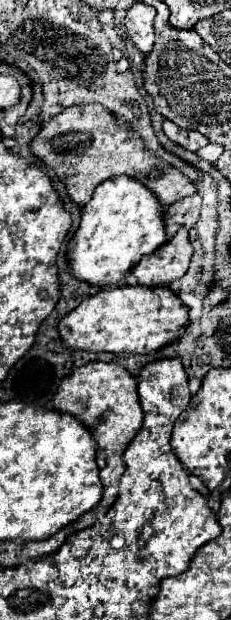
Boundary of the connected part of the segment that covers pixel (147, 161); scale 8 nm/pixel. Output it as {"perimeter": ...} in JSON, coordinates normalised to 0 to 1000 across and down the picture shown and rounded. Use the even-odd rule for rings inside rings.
{"perimeter":[[[364,169],[364,173],[294,173],[277,176],[260,185],[242,185],[234,192],[182,198],[173,215],[130,227],[130,244],[225,276],[242,276],[242,285],[277,295],[294,318],[312,327],[329,331],[372,331],[372,324],[390,324],[407,302],[433,298],[459,289],[511,285],[511,282],[554,282],[580,285],[589,292],[606,292],[615,298],[632,298],[675,321],[693,324],[693,331],[736,331],[788,318],[814,318],[848,308],[840,295],[823,289],[805,289],[771,273],[753,273],[736,263],[710,263],[701,256],[649,250],[623,234],[615,224],[597,221],[597,215],[563,211],[537,202],[502,202],[519,195],[502,195],[494,189],[476,189],[476,182],[459,182],[433,169]]]}

